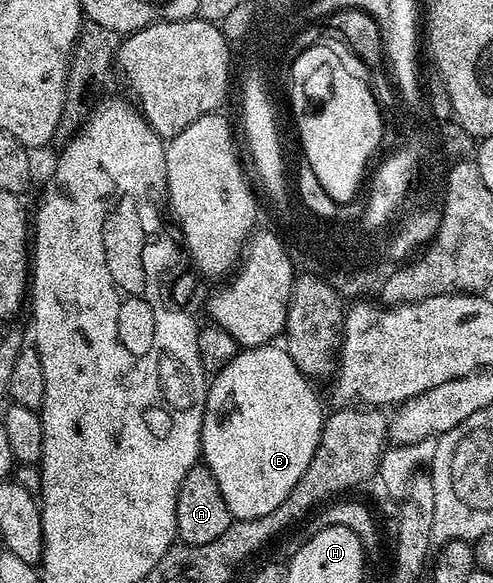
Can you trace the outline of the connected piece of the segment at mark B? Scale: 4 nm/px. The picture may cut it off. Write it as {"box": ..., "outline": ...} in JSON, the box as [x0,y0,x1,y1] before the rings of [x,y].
{"box":[201,343,323,520],"outline":[[[276,343],[263,344],[260,348],[247,348],[238,351],[237,357],[231,362],[227,362],[227,366],[223,366],[223,370],[212,377],[205,394],[201,454],[204,467],[209,468],[211,474],[215,474],[215,482],[219,482],[219,490],[223,494],[223,502],[227,502],[227,510],[233,520],[258,520],[267,514],[271,514],[271,510],[279,507],[287,498],[287,494],[291,494],[291,490],[297,485],[299,478],[303,478],[307,466],[311,466],[311,458],[319,446],[323,423],[321,400],[317,397],[317,392],[312,387],[316,388],[309,377],[302,374],[299,366],[295,366],[295,362],[291,362],[291,358],[287,355],[284,347],[278,346]]]}

